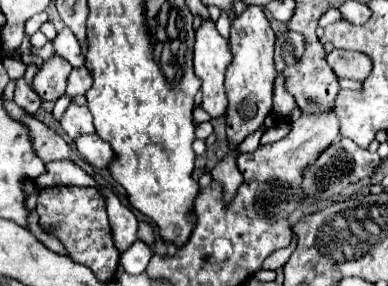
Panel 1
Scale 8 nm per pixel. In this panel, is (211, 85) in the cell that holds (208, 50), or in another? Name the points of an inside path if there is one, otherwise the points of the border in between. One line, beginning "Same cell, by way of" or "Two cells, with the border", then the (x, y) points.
Same cell, by way of (209, 68)

